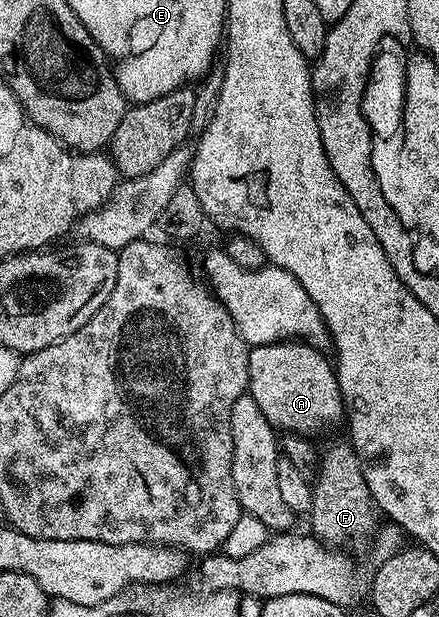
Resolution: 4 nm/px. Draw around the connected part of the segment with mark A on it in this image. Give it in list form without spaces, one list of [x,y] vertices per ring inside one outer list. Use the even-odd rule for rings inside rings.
[[[302,341],[266,343],[248,350],[249,393],[272,427],[280,432],[316,437],[344,422],[343,398],[335,368],[323,354],[320,348]]]

